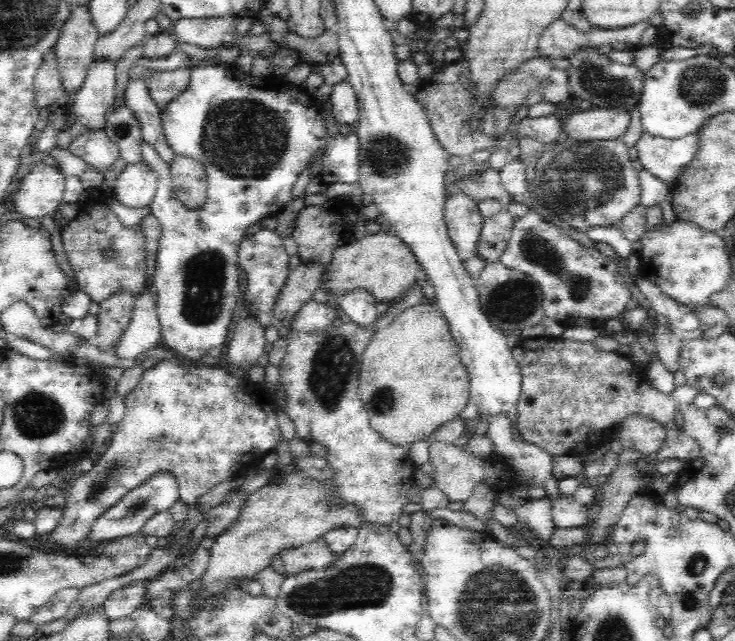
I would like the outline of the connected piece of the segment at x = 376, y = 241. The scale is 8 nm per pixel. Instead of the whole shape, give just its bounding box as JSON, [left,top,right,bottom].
[325,232,425,303]

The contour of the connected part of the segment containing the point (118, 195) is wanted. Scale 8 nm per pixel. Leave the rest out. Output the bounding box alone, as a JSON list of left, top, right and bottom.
[111,158,158,208]

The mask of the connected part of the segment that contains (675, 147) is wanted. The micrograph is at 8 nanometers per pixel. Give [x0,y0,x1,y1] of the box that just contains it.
[634,131,702,184]

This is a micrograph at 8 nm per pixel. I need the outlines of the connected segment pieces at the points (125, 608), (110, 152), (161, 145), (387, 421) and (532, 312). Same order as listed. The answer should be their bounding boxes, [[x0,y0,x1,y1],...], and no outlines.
[[101,584,144,622],[66,130,121,172],[123,78,174,164],[359,302,470,446],[475,262,545,337]]

